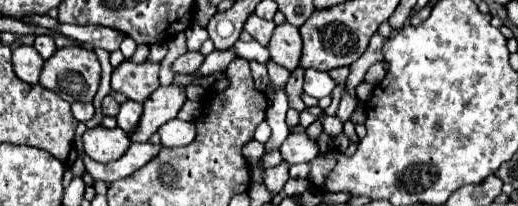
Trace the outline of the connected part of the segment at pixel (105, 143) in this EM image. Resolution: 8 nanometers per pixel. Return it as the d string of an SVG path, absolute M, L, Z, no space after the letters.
M95 126L83 134L85 154L91 160L101 162L101 164L121 158L129 146L131 146L131 140L121 128L107 130L107 128Z

